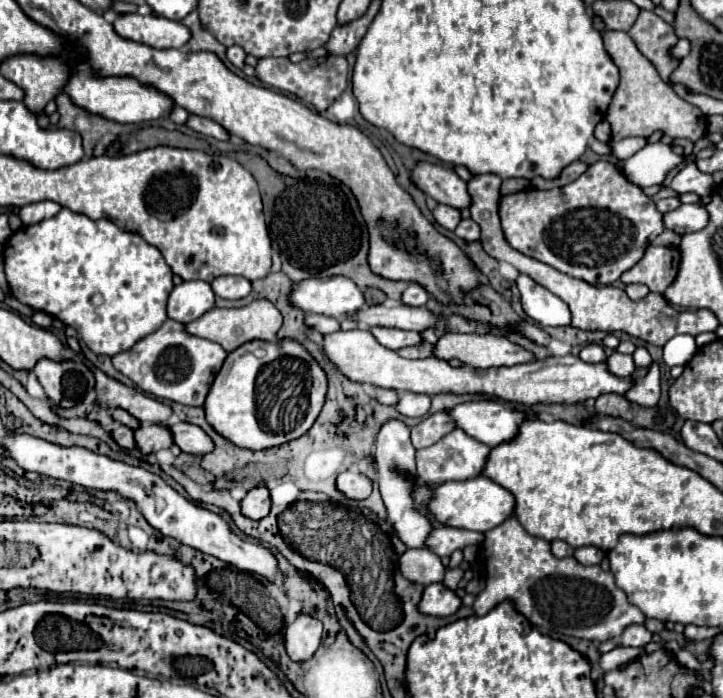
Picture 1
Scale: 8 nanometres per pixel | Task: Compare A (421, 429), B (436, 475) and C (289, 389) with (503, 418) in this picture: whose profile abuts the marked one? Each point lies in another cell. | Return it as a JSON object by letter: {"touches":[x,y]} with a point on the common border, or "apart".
{"A":{"touches":[452,418]},"B":{"touches":[474,437]},"C":"apart"}

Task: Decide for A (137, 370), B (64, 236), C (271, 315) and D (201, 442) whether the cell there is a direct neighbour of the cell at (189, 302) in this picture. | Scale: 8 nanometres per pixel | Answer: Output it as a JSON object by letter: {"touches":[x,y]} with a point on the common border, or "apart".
{"A":{"touches":[177,321]},"B":{"touches":[167,301]},"C":{"touches":[201,315]},"D":"apart"}

